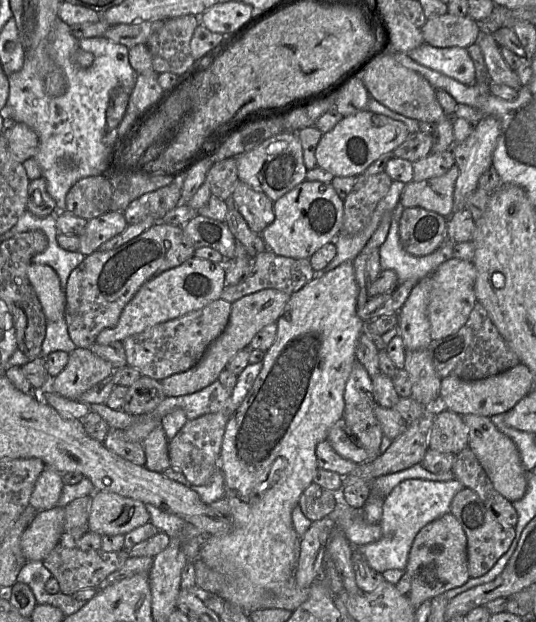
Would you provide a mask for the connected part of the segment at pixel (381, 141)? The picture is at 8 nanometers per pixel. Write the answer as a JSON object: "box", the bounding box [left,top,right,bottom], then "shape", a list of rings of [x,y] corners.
{"box":[315,111,409,177],"shape":[[[361,111],[343,117],[335,127],[322,134],[316,149],[315,158],[318,167],[336,177],[357,177],[378,158],[391,154],[394,149],[406,141],[409,131],[400,121],[370,111]]]}

